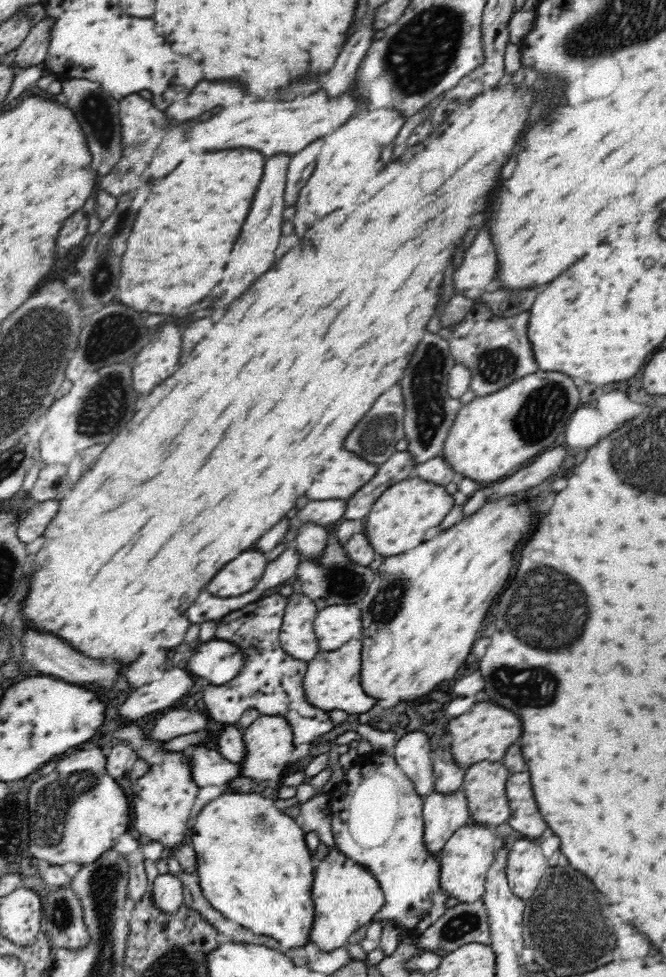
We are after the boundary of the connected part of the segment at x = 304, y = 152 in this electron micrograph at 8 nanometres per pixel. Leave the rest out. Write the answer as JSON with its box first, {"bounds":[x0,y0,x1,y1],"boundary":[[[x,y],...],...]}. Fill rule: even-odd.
{"bounds":[285,138,323,206],"boundary":[[[316,138],[288,161],[287,183],[285,184],[285,206],[297,204],[297,198],[316,166],[316,157],[323,147],[323,138]]]}

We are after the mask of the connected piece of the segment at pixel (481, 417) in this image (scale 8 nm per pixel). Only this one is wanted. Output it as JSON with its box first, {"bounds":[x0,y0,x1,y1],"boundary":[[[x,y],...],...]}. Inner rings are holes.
{"bounds":[442,369,580,485],"boundary":[[[538,369],[512,384],[463,404],[444,440],[442,457],[454,472],[483,485],[512,476],[524,462],[552,446],[580,404],[580,392],[566,374]]]}

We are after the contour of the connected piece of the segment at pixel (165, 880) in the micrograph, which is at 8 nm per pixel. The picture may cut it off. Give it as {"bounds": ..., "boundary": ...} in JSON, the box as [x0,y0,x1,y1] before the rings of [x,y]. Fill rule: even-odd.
{"bounds":[150,872,184,914],"boundary":[[[169,872],[159,874],[150,889],[152,889],[152,899],[154,899],[156,907],[164,913],[173,914],[183,903],[184,889],[179,876],[172,875]]]}

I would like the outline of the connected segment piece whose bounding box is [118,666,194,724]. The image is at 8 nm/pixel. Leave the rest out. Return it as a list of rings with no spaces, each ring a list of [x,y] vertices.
[[[175,666],[164,671],[160,677],[132,691],[122,706],[118,706],[120,724],[135,722],[167,707],[173,708],[174,703],[188,694],[192,686],[194,678],[184,669]]]

